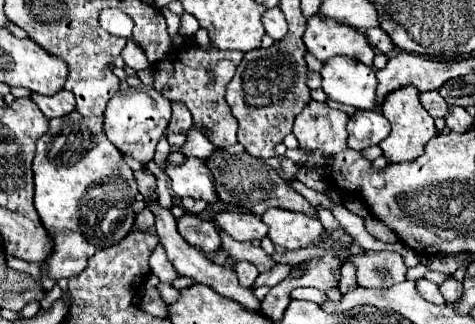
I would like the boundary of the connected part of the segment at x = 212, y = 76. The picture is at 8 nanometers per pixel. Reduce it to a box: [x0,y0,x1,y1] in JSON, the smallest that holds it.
[154,44,244,148]

